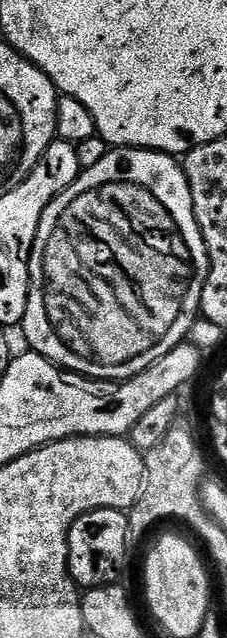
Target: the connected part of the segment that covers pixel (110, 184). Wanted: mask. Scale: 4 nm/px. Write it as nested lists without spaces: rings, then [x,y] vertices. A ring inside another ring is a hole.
[[[121,147],[108,150],[107,155],[101,157],[101,161],[97,161],[97,165],[80,170],[79,175],[73,181],[73,185],[69,185],[69,189],[62,191],[47,206],[45,213],[41,217],[41,225],[37,229],[37,237],[31,250],[31,264],[29,265],[31,288],[29,289],[29,297],[27,298],[25,317],[21,324],[27,338],[27,346],[30,350],[36,351],[38,355],[44,355],[49,362],[54,363],[56,367],[67,373],[76,371],[77,374],[88,375],[91,379],[115,379],[114,381],[132,379],[137,373],[149,369],[149,365],[161,361],[161,357],[165,357],[165,353],[172,351],[178,343],[184,342],[190,336],[191,327],[201,315],[199,302],[201,301],[201,293],[203,292],[208,269],[209,257],[205,249],[205,241],[203,240],[201,229],[197,225],[189,181],[185,177],[182,166],[172,156],[164,155],[161,151],[148,151],[137,147]],[[95,185],[101,185],[101,187],[107,189],[107,217],[117,216],[118,211],[123,215],[147,215],[145,219],[145,245],[153,245],[153,241],[169,241],[173,215],[179,221],[179,225],[181,225],[181,229],[183,229],[183,233],[187,237],[187,243],[191,245],[193,255],[197,259],[199,273],[197,273],[197,283],[193,285],[193,289],[189,293],[189,299],[185,303],[185,311],[181,313],[181,317],[175,323],[175,327],[99,327],[99,301],[107,293],[121,295],[121,287],[127,289],[127,285],[117,285],[119,291],[113,291],[115,285],[111,285],[111,281],[119,281],[119,277],[121,277],[119,275],[120,269],[117,269],[117,261],[103,247],[95,247],[97,243],[107,243],[105,237],[101,235],[101,229],[97,231],[83,217],[77,219],[73,215],[73,209],[71,209],[73,207],[71,199],[77,193],[81,193],[81,191],[85,191],[89,187],[95,187]],[[77,273],[103,273],[103,283],[107,283],[107,287],[79,287],[79,291],[51,291],[51,285],[53,285],[51,281],[77,279]],[[41,295],[51,295],[51,299],[81,299],[81,301],[61,301],[61,303],[73,305],[73,307],[69,307],[69,319],[65,319],[65,325],[73,325],[73,327],[49,327]]]

